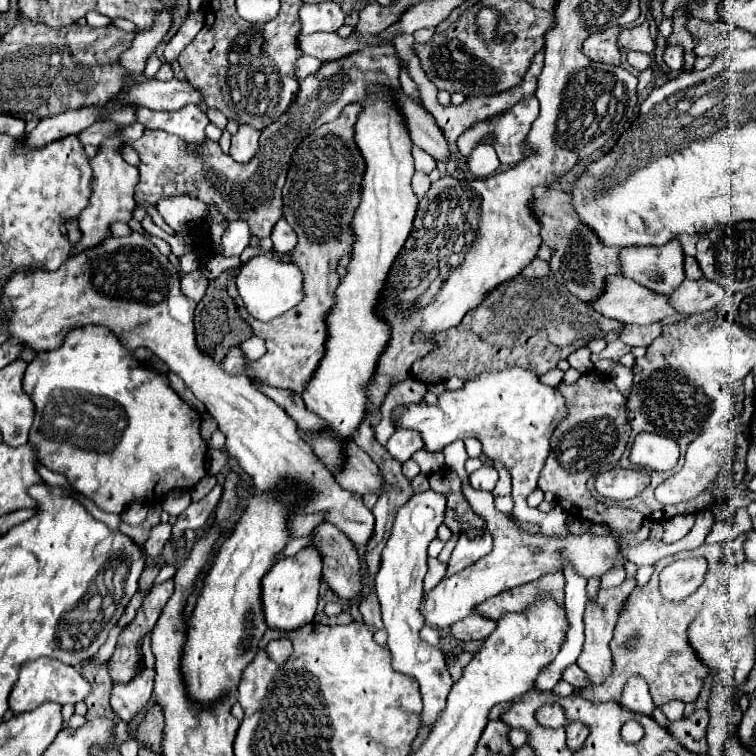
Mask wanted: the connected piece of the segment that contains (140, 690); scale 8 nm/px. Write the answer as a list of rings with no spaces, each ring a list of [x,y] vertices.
[[[144,667],[130,683],[126,685],[116,685],[114,683],[114,689],[112,689],[112,709],[116,711],[116,715],[122,719],[122,721],[130,721],[138,711],[146,709],[148,705],[148,699],[152,697],[152,687],[154,687],[154,667]]]

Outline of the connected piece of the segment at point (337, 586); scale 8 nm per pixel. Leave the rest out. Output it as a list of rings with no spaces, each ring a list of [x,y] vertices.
[[[324,521],[314,529],[314,545],[322,549],[324,581],[342,599],[358,599],[362,587],[362,565],[350,539],[332,523]]]

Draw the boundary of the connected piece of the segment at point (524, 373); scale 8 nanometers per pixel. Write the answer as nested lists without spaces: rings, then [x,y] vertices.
[[[510,367],[498,373],[482,373],[468,379],[458,391],[444,391],[436,405],[410,403],[404,415],[398,419],[396,427],[416,429],[422,433],[426,449],[436,453],[442,451],[456,439],[474,437],[484,445],[484,453],[500,461],[512,477],[511,496],[514,511],[520,521],[534,521],[542,525],[542,535],[568,535],[562,527],[568,513],[557,505],[549,513],[540,513],[526,505],[526,497],[538,487],[540,471],[544,469],[546,457],[550,453],[550,437],[556,425],[566,417],[566,397],[558,387],[544,385],[540,375],[524,367]]]

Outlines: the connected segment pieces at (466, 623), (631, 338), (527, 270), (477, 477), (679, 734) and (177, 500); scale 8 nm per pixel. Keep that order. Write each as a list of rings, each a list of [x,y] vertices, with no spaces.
[[[470,613],[466,619],[462,619],[460,623],[454,623],[450,629],[452,629],[452,637],[456,641],[486,639],[496,629],[496,621],[482,617],[480,613]]]
[[[654,323],[654,325],[644,325],[644,327],[636,327],[636,325],[624,325],[620,329],[620,339],[624,343],[628,343],[630,347],[634,345],[652,345],[652,341],[662,333],[662,325]]]
[[[534,259],[530,265],[526,265],[524,269],[522,269],[522,275],[524,277],[546,277],[550,273],[550,265],[548,265],[548,261],[542,261],[542,259]]]
[[[482,465],[478,471],[474,471],[470,475],[470,485],[474,489],[482,489],[482,491],[492,491],[496,481],[498,481],[498,471],[488,465]]]
[[[692,713],[688,719],[680,719],[670,723],[668,731],[672,737],[690,753],[706,755],[708,743],[706,743],[706,727],[708,727],[708,713]]]
[[[174,491],[174,493],[168,495],[160,505],[162,505],[162,509],[164,509],[168,515],[178,517],[190,503],[192,503],[192,499],[190,499],[190,493],[188,493],[188,491]]]

